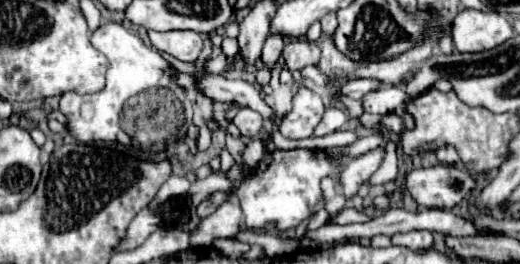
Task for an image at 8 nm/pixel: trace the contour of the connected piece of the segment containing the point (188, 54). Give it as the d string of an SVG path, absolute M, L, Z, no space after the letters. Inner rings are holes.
M148 31L148 37L158 51L190 63L194 63L200 57L204 47L202 35L194 31L166 31L166 33Z

